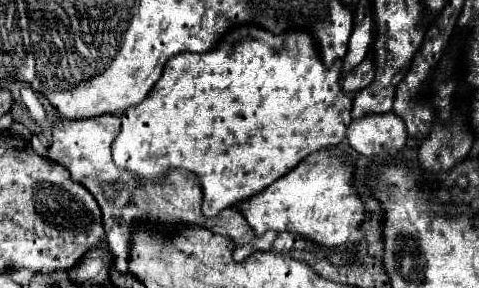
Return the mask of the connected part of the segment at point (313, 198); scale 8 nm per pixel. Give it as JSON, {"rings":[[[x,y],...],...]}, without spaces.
{"rings":[[[322,148],[314,152],[312,156],[304,158],[294,168],[294,172],[288,172],[284,178],[276,180],[276,184],[268,186],[264,192],[252,196],[252,200],[244,200],[244,204],[240,204],[238,208],[242,210],[246,222],[252,226],[256,234],[264,234],[268,230],[298,232],[300,236],[306,236],[324,248],[336,248],[346,244],[350,234],[360,228],[366,214],[366,204],[360,198],[360,192],[354,184],[354,170],[346,166],[340,148]]]}

